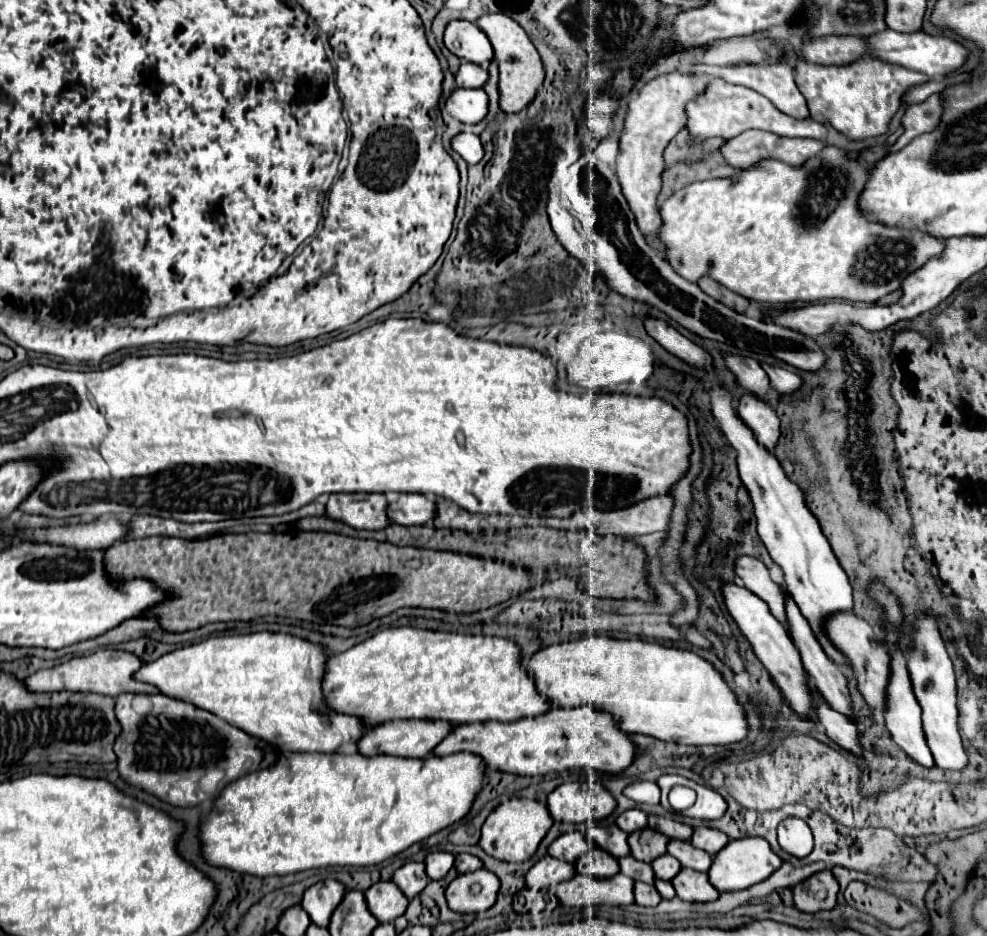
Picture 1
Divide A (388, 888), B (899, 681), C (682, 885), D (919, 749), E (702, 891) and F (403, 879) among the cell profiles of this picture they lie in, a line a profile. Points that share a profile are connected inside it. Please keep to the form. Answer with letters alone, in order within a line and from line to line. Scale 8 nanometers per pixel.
A
B D
C E
F

